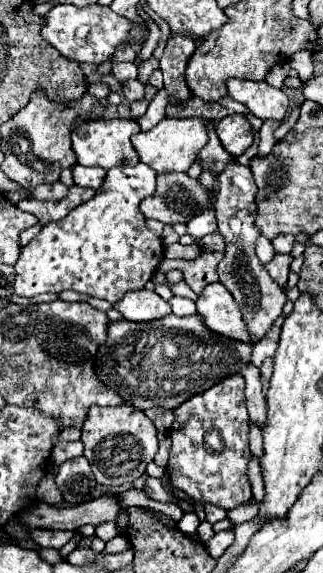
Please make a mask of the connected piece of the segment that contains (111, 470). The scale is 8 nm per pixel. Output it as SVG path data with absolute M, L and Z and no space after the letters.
M125 402L109 408L89 408L81 440L85 444L85 458L91 464L95 480L105 486L123 486L137 480L147 470L147 464L155 458L159 448L153 422L141 410Z

